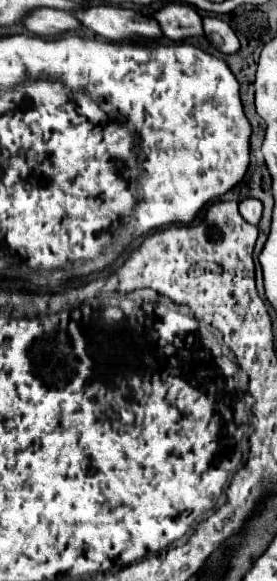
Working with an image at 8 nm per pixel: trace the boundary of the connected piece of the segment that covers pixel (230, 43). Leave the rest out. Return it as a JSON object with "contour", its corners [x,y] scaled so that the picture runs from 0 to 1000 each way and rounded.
{"contour":[[[740,29],[733,50],[740,50],[740,60],[762,71],[762,77],[776,84],[791,84],[798,91],[834,95],[834,91],[863,88],[863,67],[812,36],[776,33],[776,29]]]}

